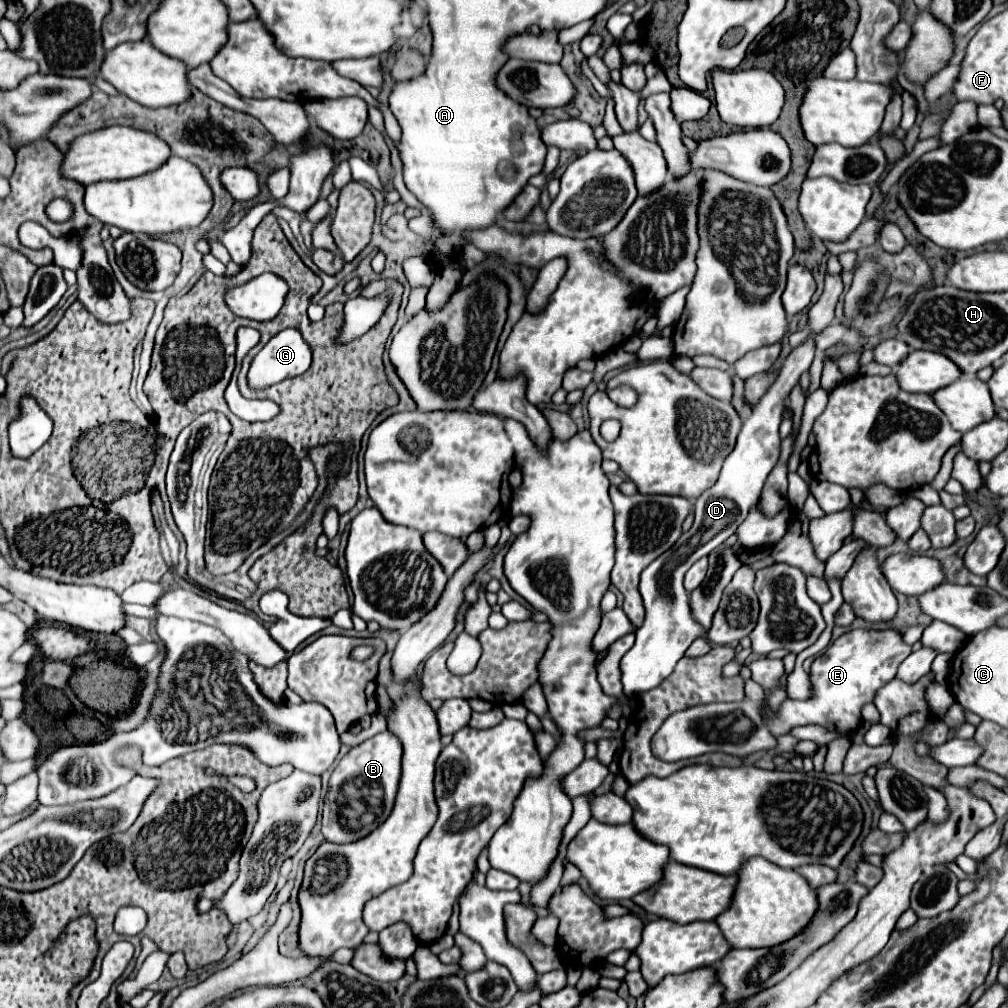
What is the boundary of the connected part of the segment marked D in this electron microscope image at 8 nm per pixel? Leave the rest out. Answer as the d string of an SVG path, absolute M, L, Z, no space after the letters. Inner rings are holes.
M808 337L804 343L792 349L792 353L788 355L788 359L780 369L776 383L768 389L768 393L760 399L760 403L752 407L752 415L742 423L736 447L724 459L718 481L696 499L692 529L682 533L680 539L668 551L664 551L664 555L654 559L654 563L650 563L650 567L642 571L640 595L646 607L646 619L644 619L644 625L636 631L634 647L620 661L620 673L622 673L620 681L628 697L636 697L644 691L660 687L660 683L672 675L676 663L684 657L692 641L702 637L702 627L692 619L692 613L690 613L688 593L684 589L684 573L698 559L706 557L712 549L716 549L722 541L726 541L746 519L750 507L760 499L762 487L770 471L776 467L780 459L778 427L782 421L786 397L790 395L792 387L798 383L800 375L810 367L814 353L816 353L816 343L812 337Z

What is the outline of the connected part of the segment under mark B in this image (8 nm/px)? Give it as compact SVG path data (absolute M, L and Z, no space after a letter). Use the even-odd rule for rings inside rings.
M388 730L352 747L350 753L342 757L330 777L330 789L324 799L322 835L326 841L354 843L356 839L370 835L388 819L400 783L400 759L402 743Z

